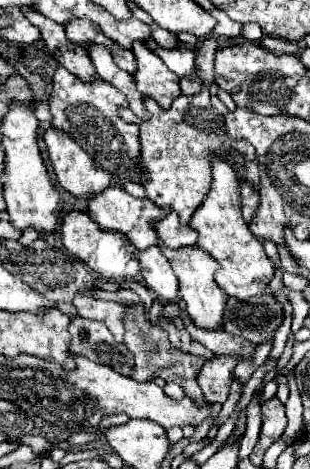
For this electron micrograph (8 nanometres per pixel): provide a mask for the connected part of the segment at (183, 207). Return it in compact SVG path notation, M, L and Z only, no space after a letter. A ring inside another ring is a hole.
M206 67L202 79L202 91L194 97L176 97L170 109L160 109L148 121L140 121L130 109L120 109L120 117L132 121L140 127L140 185L146 189L146 197L154 201L158 207L166 207L178 213L180 221L188 225L194 209L202 203L210 189L210 153L226 155L228 149L236 149L246 157L244 177L256 187L258 181L258 165L250 165L250 157L254 157L254 147L244 141L230 137L226 133L224 117L210 103L210 85L214 83L214 71Z

